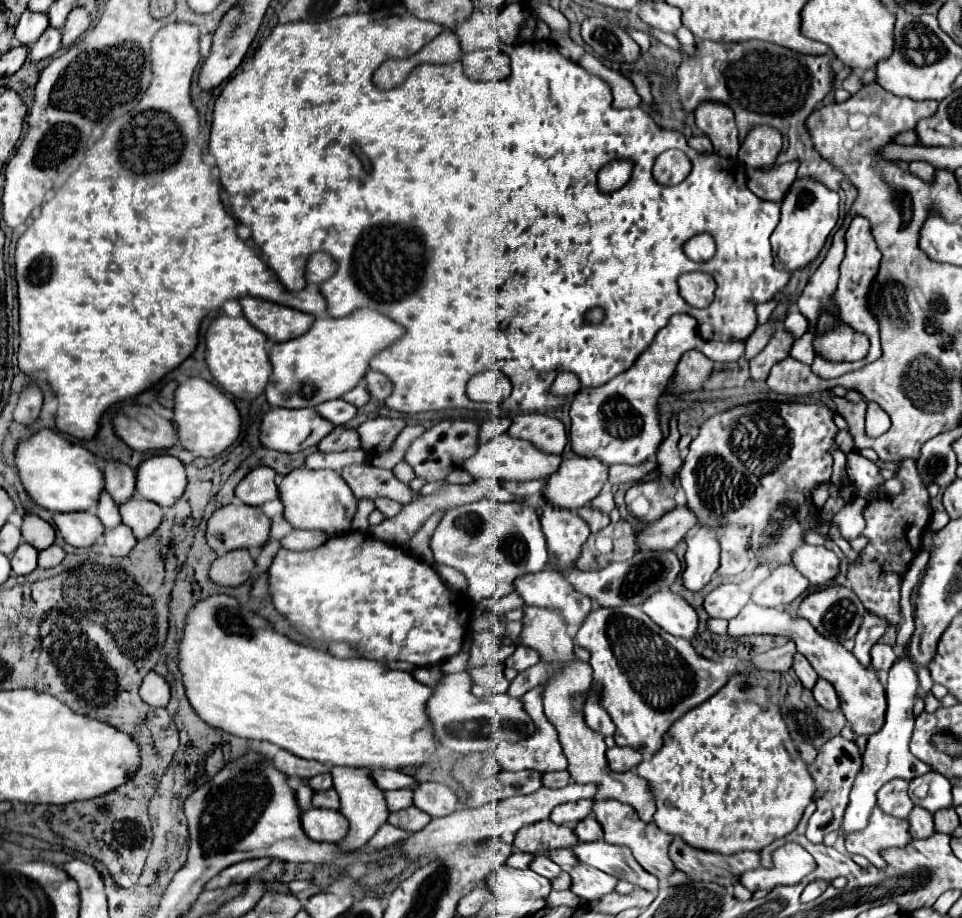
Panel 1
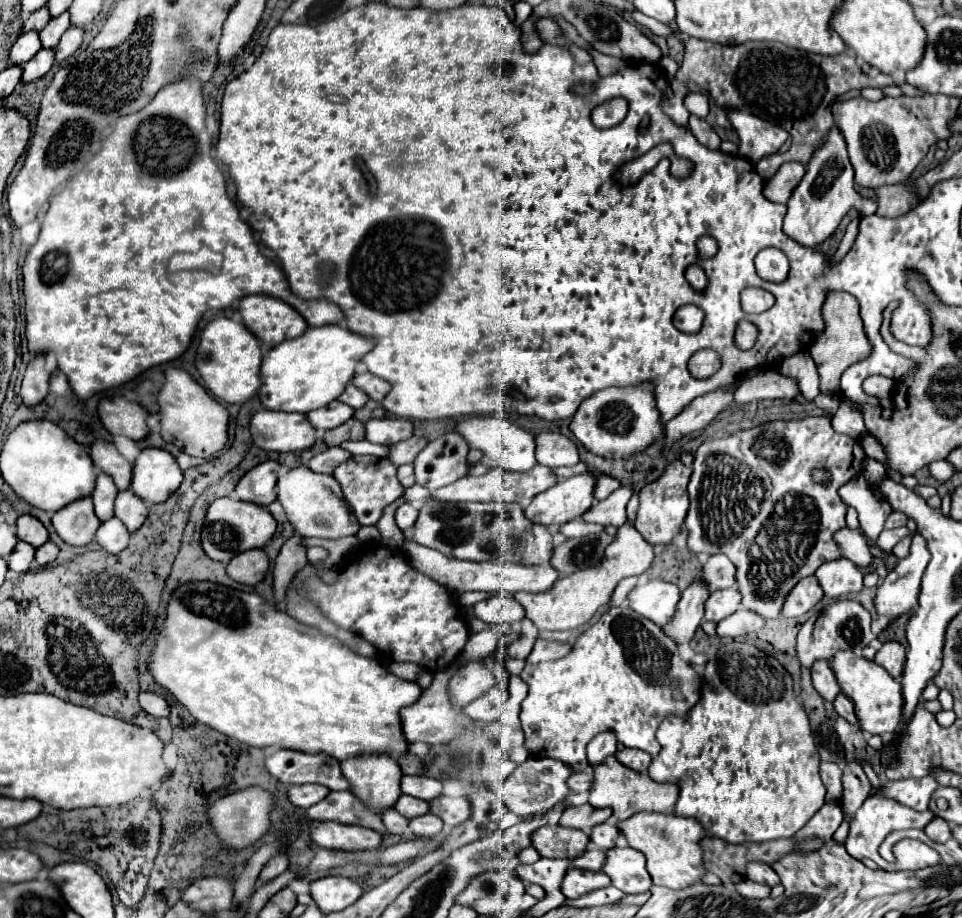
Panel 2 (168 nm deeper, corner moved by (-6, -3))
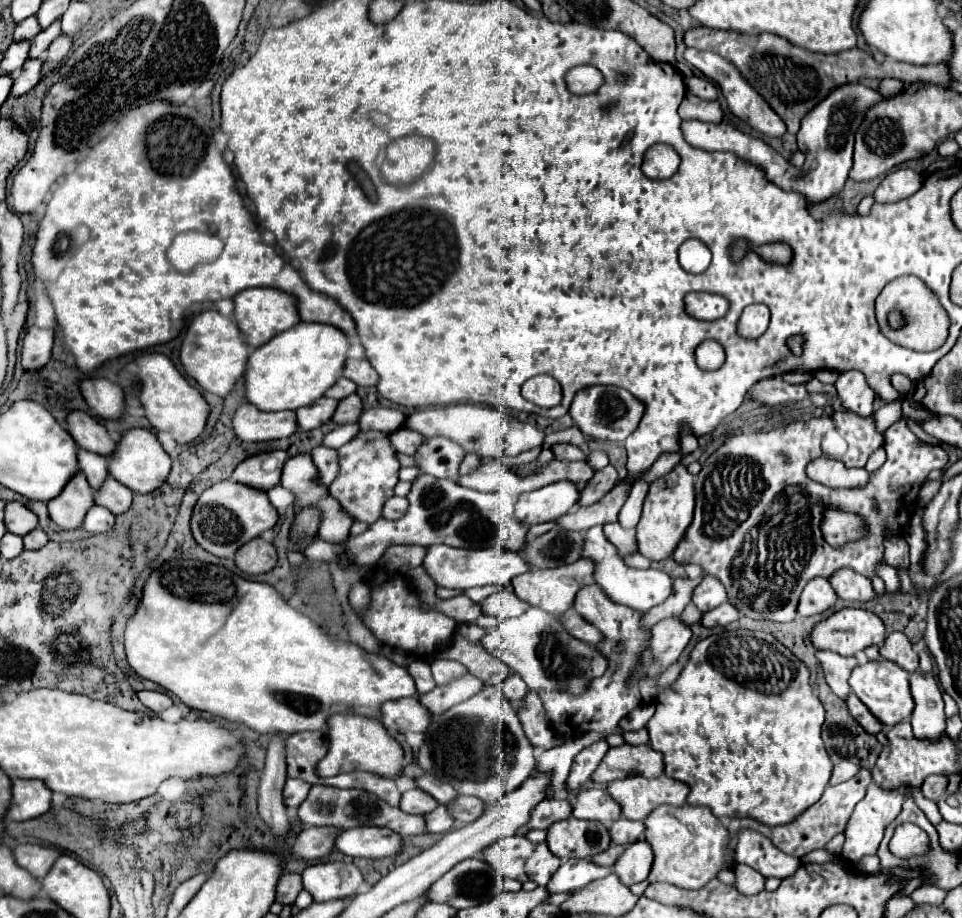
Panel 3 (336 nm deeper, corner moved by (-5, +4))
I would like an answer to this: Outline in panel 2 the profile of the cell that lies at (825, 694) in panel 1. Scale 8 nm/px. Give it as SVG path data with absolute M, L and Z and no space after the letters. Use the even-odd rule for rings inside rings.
M837 695L837 699L835 699L835 711L843 717L843 719L847 719L851 725L855 725L855 727L859 727L859 719L857 719L857 715L855 715L855 709L853 709L853 703L845 697L845 695Z

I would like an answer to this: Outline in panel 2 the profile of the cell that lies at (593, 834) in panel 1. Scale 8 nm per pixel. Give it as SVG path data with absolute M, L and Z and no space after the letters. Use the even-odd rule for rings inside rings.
M607 821L607 823L601 823L597 827L593 827L593 833L591 833L591 841L599 847L599 849L611 849L617 845L617 839L619 839L621 831L615 823Z

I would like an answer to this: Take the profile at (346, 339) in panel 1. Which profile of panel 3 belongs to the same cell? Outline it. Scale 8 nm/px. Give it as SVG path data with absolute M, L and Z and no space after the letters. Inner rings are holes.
M318 322L296 324L296 328L274 336L250 354L244 376L248 402L266 412L298 410L300 406L314 404L342 376L348 348L348 336L336 326Z

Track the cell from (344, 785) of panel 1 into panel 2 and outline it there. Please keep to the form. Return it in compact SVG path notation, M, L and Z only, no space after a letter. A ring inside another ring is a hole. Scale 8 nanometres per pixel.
M357 755L351 759L341 761L341 771L345 779L351 783L351 793L357 795L371 811L379 813L385 807L395 805L395 801L401 797L401 767L391 755Z

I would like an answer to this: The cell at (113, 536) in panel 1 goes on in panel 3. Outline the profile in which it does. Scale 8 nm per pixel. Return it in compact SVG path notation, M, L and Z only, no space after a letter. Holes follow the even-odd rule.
M92 506L90 512L84 518L82 528L88 530L90 534L104 534L104 532L108 532L114 526L114 522L116 522L116 518L114 518L114 514L108 508Z

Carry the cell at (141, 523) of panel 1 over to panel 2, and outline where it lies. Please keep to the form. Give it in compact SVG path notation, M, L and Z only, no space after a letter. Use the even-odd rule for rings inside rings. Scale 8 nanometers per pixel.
M129 489L117 493L115 517L121 519L129 531L137 531L147 519L147 513L149 513L147 505L135 493L131 493Z

